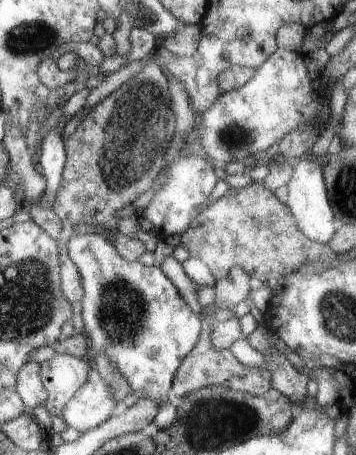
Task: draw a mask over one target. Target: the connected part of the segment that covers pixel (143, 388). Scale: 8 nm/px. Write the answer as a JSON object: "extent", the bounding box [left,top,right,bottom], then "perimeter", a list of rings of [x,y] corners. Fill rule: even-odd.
{"extent":[68,231,203,430],"perimeter":[[[97,231],[74,233],[68,240],[68,251],[71,260],[79,267],[84,282],[82,318],[85,333],[91,342],[90,356],[107,353],[128,382],[131,392],[135,392],[137,398],[153,399],[158,404],[154,423],[157,430],[163,430],[176,419],[176,407],[171,408],[167,404],[165,394],[169,394],[179,363],[197,342],[203,321],[200,314],[189,309],[177,288],[169,282],[159,267],[145,266],[138,260],[127,261],[114,249],[112,239]]]}

